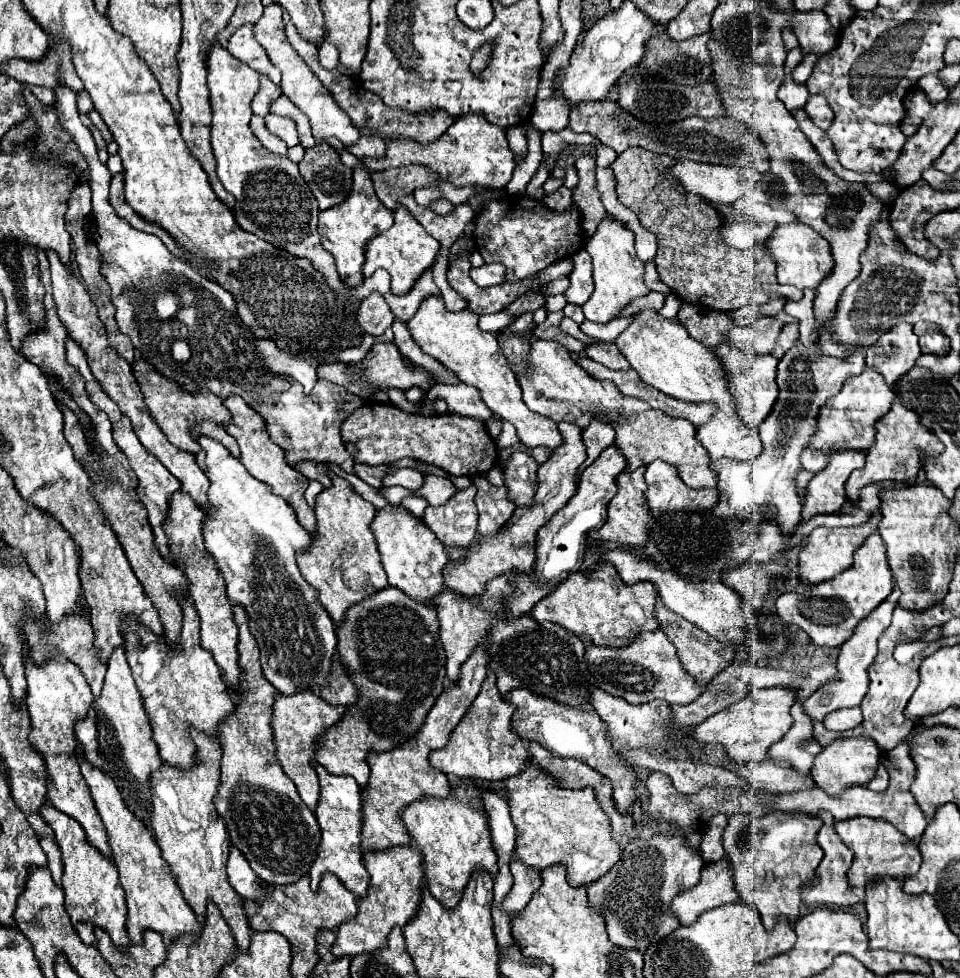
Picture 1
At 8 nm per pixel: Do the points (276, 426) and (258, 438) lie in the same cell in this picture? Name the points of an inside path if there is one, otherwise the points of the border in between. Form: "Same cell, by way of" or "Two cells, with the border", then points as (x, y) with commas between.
Two cells, with the border (250, 405), (265, 419), (269, 436), (275, 444), (285, 449), (287, 462), (294, 467)

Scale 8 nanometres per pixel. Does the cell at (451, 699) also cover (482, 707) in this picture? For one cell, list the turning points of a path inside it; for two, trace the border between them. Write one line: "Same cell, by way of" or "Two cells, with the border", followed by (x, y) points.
Two cells, with the border (449, 740), (453, 730), (455, 730), (457, 724), (461, 722), (463, 716), (469, 711), (473, 700), (477, 698), (482, 681), (485, 681), (489, 670)

